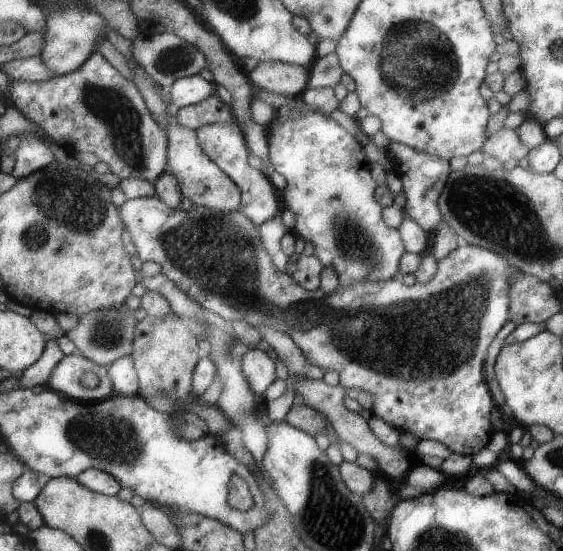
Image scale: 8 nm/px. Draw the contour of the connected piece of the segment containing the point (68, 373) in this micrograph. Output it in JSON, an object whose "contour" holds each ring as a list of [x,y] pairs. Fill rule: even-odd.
{"contour":[[[66,355],[54,368],[47,387],[56,389],[66,397],[87,403],[100,402],[115,395],[115,384],[107,365],[98,364],[84,355]],[[84,374],[98,374],[100,384],[88,388],[83,383]]]}

